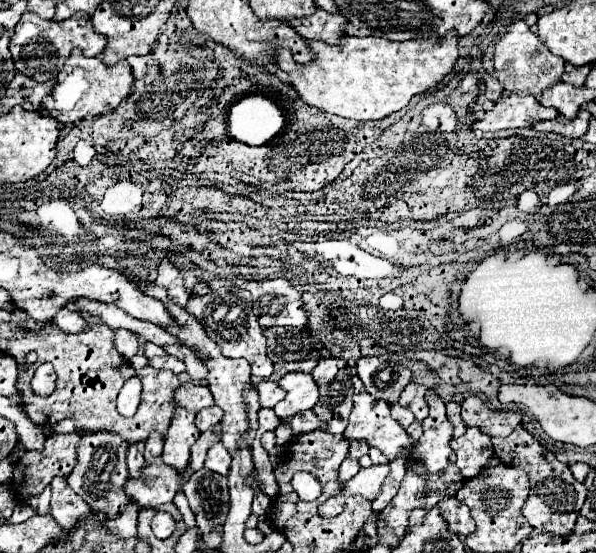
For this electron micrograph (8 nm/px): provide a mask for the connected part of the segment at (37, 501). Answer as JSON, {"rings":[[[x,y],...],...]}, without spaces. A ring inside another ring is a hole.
{"rings":[[[48,485],[44,491],[39,496],[30,497],[27,500],[27,504],[35,510],[38,515],[48,515],[49,514],[49,504],[50,504],[50,493],[51,487]]]}

